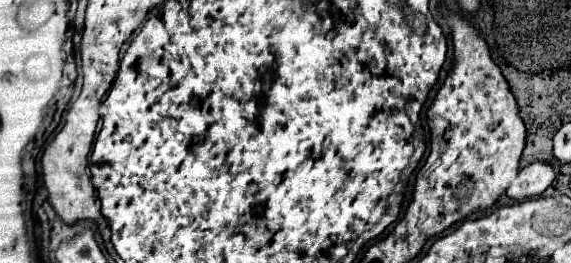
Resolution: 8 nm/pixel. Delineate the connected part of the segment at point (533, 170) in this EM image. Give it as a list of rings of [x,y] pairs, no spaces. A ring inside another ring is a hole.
[[[532,163],[520,169],[518,177],[508,187],[506,195],[514,201],[522,201],[526,197],[542,195],[554,181],[554,169],[548,163]]]

